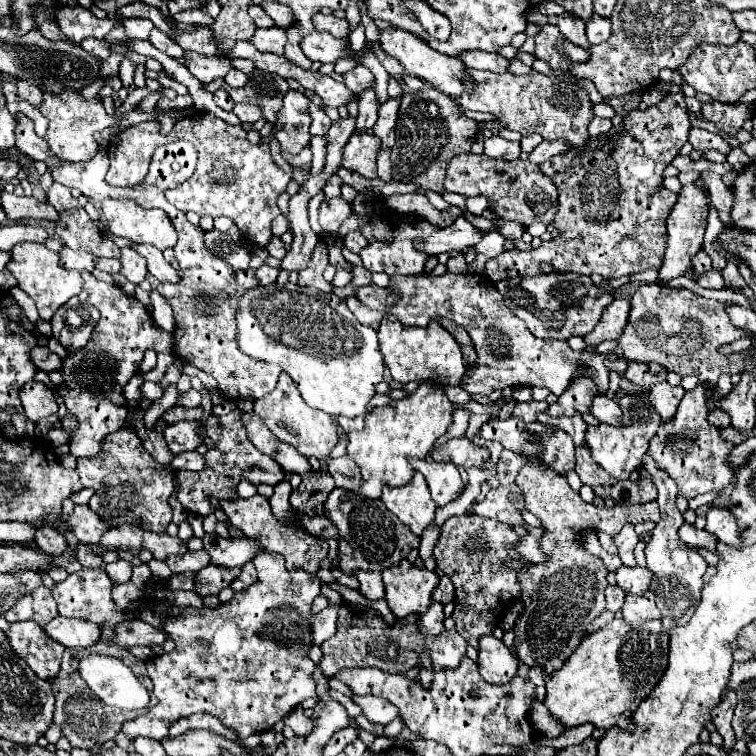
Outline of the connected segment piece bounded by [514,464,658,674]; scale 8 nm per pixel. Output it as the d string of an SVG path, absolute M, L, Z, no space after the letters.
M526 464L520 468L516 476L516 484L524 490L525 506L542 520L546 534L542 536L542 550L548 556L548 562L536 564L526 572L520 572L522 584L522 600L524 610L514 626L516 634L516 654L520 662L534 666L544 666L544 672L550 674L562 668L564 660L574 652L584 636L586 624L590 624L604 608L604 590L608 586L606 576L608 570L598 556L588 554L582 548L580 534L588 528L598 528L600 532L608 532L614 536L622 530L624 524L638 524L644 520L658 522L658 504L650 502L646 506L596 506L586 504L578 492L574 492L564 474L554 472L550 466L538 468L536 464Z

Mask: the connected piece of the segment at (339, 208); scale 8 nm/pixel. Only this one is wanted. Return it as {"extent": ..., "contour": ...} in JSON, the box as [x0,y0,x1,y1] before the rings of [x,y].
{"extent":[320,198,352,232],"contour":[[[330,198],[326,204],[320,204],[320,226],[322,230],[336,232],[350,214],[352,206],[344,198]]]}

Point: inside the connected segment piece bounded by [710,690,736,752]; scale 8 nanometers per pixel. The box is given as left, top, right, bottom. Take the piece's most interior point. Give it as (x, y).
(722, 716)

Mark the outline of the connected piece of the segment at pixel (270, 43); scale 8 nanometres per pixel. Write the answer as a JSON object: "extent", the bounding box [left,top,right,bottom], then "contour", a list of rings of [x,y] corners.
{"extent":[250,26,286,54],"contour":[[[278,26],[272,28],[256,28],[254,36],[250,42],[260,50],[260,52],[272,52],[272,54],[282,54],[284,44],[286,44],[286,32]]]}

